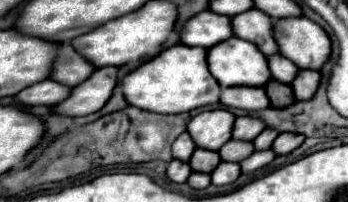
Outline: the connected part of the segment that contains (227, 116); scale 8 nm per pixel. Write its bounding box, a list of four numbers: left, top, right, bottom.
[187,110,235,150]

